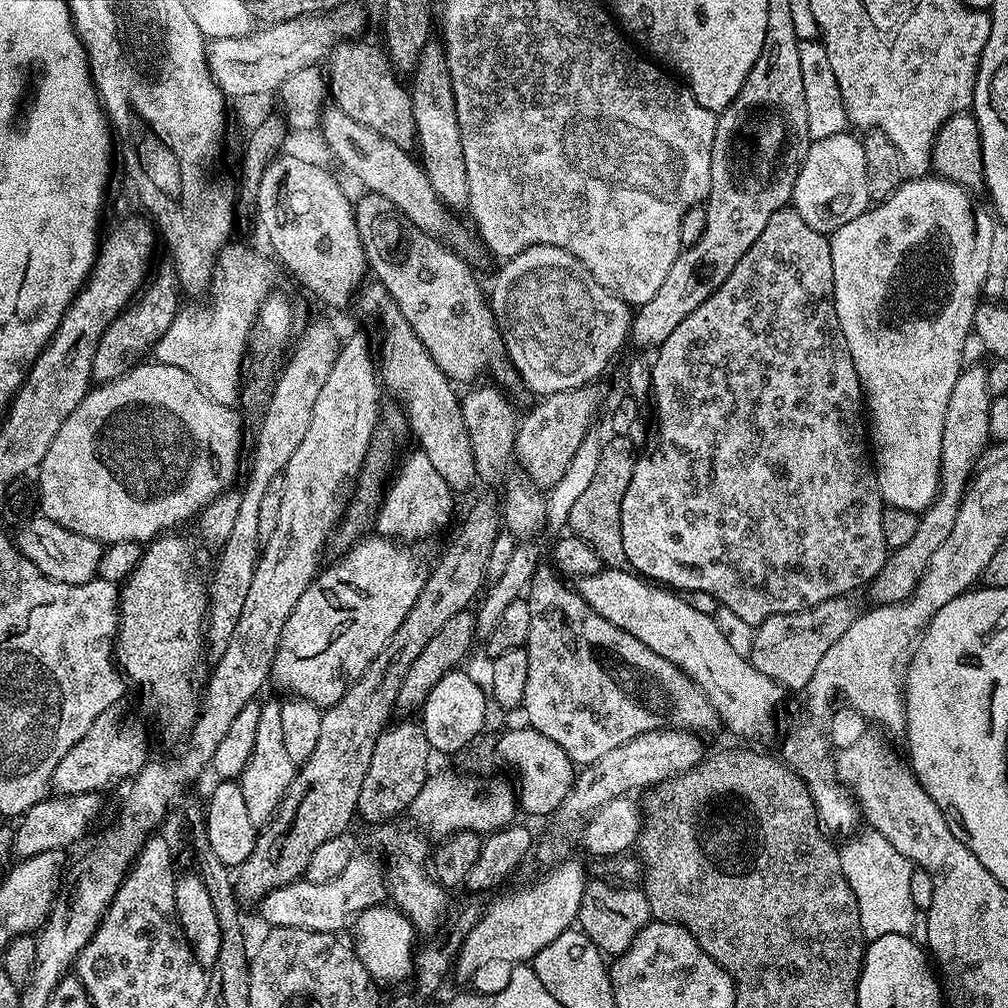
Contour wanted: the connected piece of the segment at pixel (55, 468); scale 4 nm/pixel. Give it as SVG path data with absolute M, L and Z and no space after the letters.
M155 362L137 363L129 368L126 374L122 374L113 380L106 380L97 383L95 386L89 387L88 393L82 398L82 402L78 402L76 409L70 414L70 418L66 418L66 422L62 422L62 430L58 430L58 434L54 434L54 442L50 442L50 450L46 450L46 458L42 458L38 469L38 477L40 476L40 488L38 484L38 500L40 496L39 511L46 518L50 518L50 522L58 522L58 526L66 526L66 530L74 530L76 534L86 534L86 538L94 538L99 540L101 544L107 546L114 542L134 542L138 545L143 545L145 542L151 542L157 536L167 533L169 530L176 530L179 524L184 524L188 519L199 517L200 512L210 504L217 500L223 492L229 491L233 487L232 484L236 480L236 471L240 468L240 420L236 417L236 408L227 404L219 404L217 400L212 400L205 392L200 389L198 382L194 382L194 378L190 378L190 374L186 374L186 370L178 370L178 366L170 366L169 364L157 364Z

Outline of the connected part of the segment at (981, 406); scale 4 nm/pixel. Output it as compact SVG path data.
M987 367L968 368L961 371L958 382L954 382L954 390L950 390L950 402L946 406L946 418L942 426L942 458L940 459L940 491L936 494L936 501L929 506L925 512L919 513L920 521L918 530L914 533L914 538L906 542L906 546L895 549L885 560L882 570L872 579L870 591L872 591L873 601L876 604L897 604L900 600L905 600L912 596L912 592L918 586L926 566L930 562L934 550L946 542L946 537L950 535L950 530L954 530L954 518L958 518L960 504L964 501L965 491L977 471L976 459L984 452L984 446L990 442L988 431L990 430L990 406L992 405L992 395L986 386Z

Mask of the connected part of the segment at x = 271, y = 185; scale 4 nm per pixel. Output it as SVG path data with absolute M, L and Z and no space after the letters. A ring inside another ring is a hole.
M286 155L275 156L266 166L254 197L254 213L264 227L264 236L268 239L269 246L276 251L275 259L281 265L284 263L300 279L301 286L306 291L313 292L322 303L329 304L332 308L344 308L351 300L353 303L368 268L362 238L358 238L353 201L348 201L339 182L322 165L315 164L312 160L303 160L300 156Z

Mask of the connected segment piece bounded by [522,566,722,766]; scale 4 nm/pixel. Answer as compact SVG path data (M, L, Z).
M537 567L526 589L530 606L530 634L528 657L530 670L526 674L526 694L522 712L528 715L527 723L534 730L546 734L566 750L573 765L593 764L602 754L610 754L614 746L630 742L647 732L662 728L675 728L691 734L705 734L721 727L720 717L714 706L685 672L678 670L674 662L666 662L650 646L638 642L626 630L618 630L602 614L594 614L590 606L577 594L575 587L565 581L551 567Z

